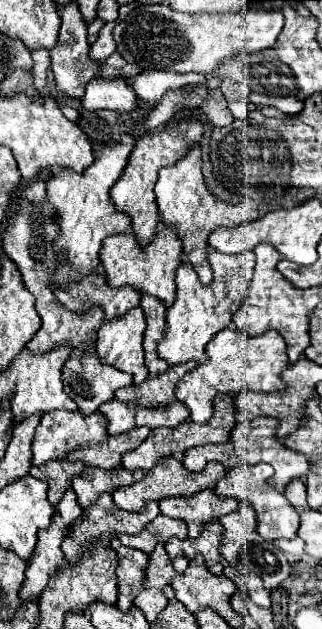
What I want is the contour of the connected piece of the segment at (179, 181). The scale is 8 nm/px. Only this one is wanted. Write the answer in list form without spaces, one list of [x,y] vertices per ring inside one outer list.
[[[200,144],[188,151],[188,155],[176,161],[170,167],[162,167],[158,173],[158,183],[154,187],[158,211],[164,227],[174,227],[178,239],[184,243],[184,253],[192,263],[194,271],[198,273],[200,281],[210,285],[212,283],[212,267],[208,263],[208,235],[220,227],[238,227],[242,223],[258,219],[258,211],[246,201],[246,197],[237,195],[235,203],[224,203],[216,199],[202,177],[202,152]]]

